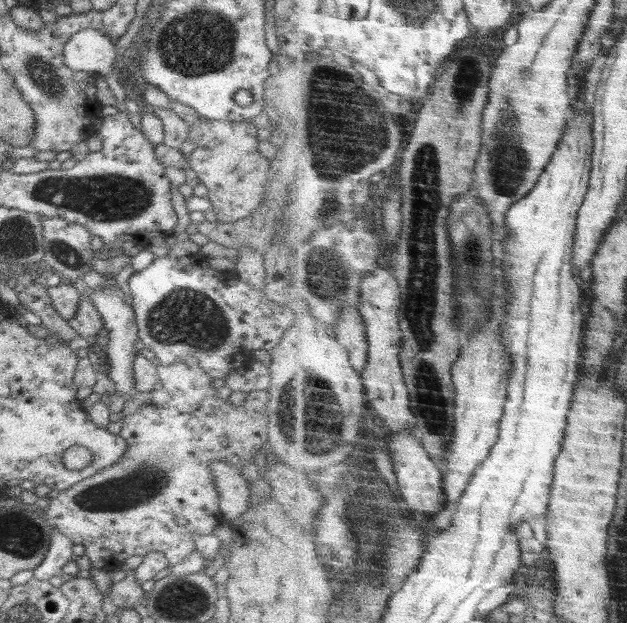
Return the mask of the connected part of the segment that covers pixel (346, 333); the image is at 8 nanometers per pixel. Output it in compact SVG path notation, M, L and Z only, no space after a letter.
M347 306L342 312L342 320L338 322L336 336L340 344L346 346L351 354L352 364L364 372L369 363L368 326L364 321L361 310Z

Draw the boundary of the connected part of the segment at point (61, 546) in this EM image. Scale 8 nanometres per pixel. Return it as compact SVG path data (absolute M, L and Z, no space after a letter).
M52 529L50 546L44 560L33 570L34 578L50 580L53 576L63 576L62 567L70 561L73 542L58 529Z

